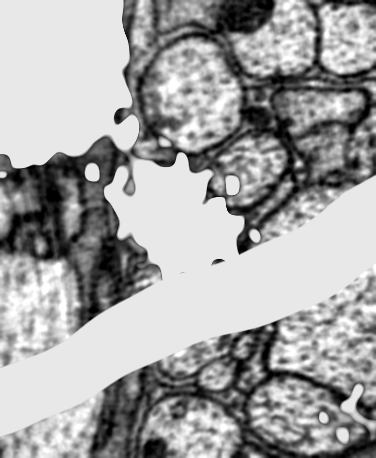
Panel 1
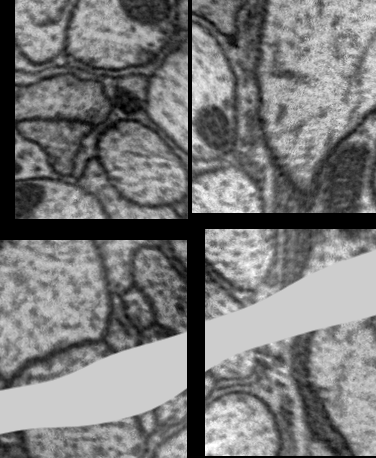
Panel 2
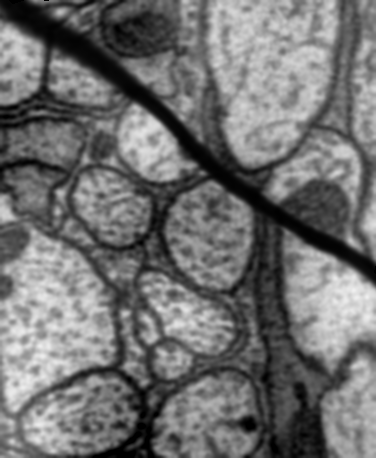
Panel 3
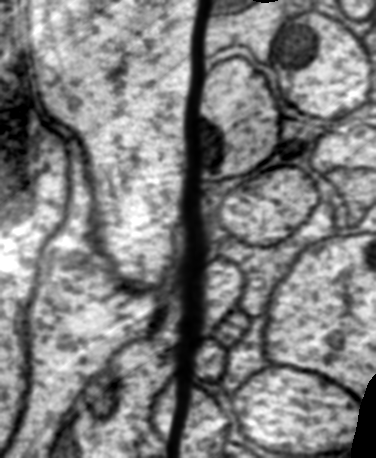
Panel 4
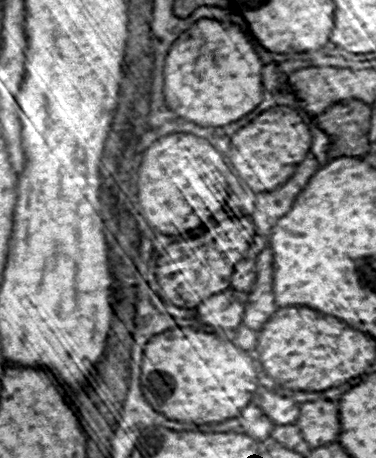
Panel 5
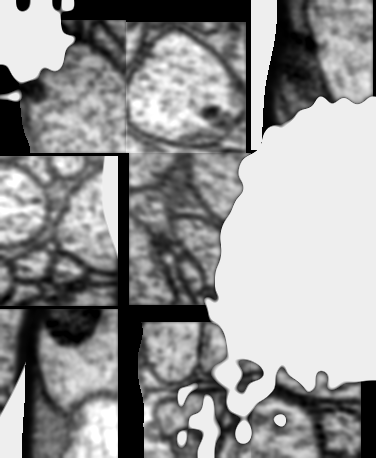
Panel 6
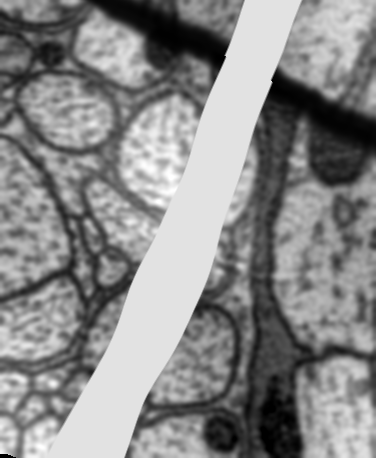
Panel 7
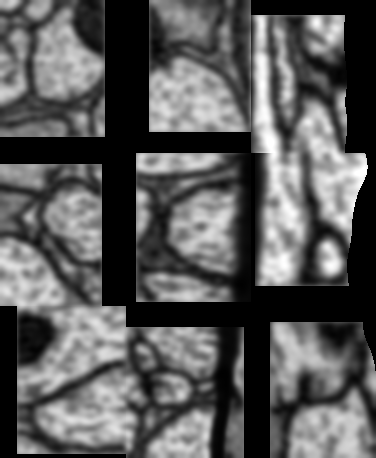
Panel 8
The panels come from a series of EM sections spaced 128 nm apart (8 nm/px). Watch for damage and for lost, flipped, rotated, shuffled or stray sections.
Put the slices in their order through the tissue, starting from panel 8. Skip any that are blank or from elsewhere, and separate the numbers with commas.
8, 5, 1, 6, 3, 7, 2, 4

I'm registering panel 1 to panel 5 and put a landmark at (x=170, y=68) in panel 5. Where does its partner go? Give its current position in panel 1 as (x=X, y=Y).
(x=147, y=92)

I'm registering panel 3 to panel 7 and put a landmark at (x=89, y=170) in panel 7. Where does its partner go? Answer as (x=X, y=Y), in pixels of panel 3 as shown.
(x=137, y=256)

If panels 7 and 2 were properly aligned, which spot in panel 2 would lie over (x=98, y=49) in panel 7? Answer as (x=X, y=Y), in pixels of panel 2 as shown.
(x=172, y=116)

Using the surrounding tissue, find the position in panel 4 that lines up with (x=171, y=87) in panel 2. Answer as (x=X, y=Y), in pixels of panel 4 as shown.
(x=253, y=126)

